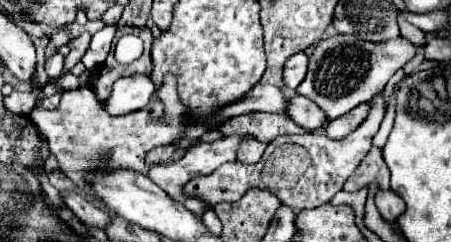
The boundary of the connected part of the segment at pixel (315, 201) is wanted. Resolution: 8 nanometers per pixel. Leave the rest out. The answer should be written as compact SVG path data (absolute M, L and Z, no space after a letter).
M382 93L376 95L372 99L372 105L370 105L370 113L366 117L366 123L362 123L354 133L350 133L346 139L342 141L328 141L328 137L324 133L306 133L306 135L282 135L278 139L274 139L272 143L268 143L266 151L264 151L264 157L268 157L278 145L284 145L284 143L296 143L296 145L302 145L308 153L310 153L310 159L312 159L312 165L306 169L306 173L300 177L300 181L292 187L292 189L280 189L280 191L274 191L278 195L278 199L284 203L284 205L290 205L294 209L294 213L300 213L302 209L310 209L310 207L318 207L326 201L330 201L334 197L334 193L338 193L344 185L344 181L354 173L354 169L360 165L360 159L364 159L364 155L370 151L372 147L372 137L376 135L380 123L384 119L384 97Z

